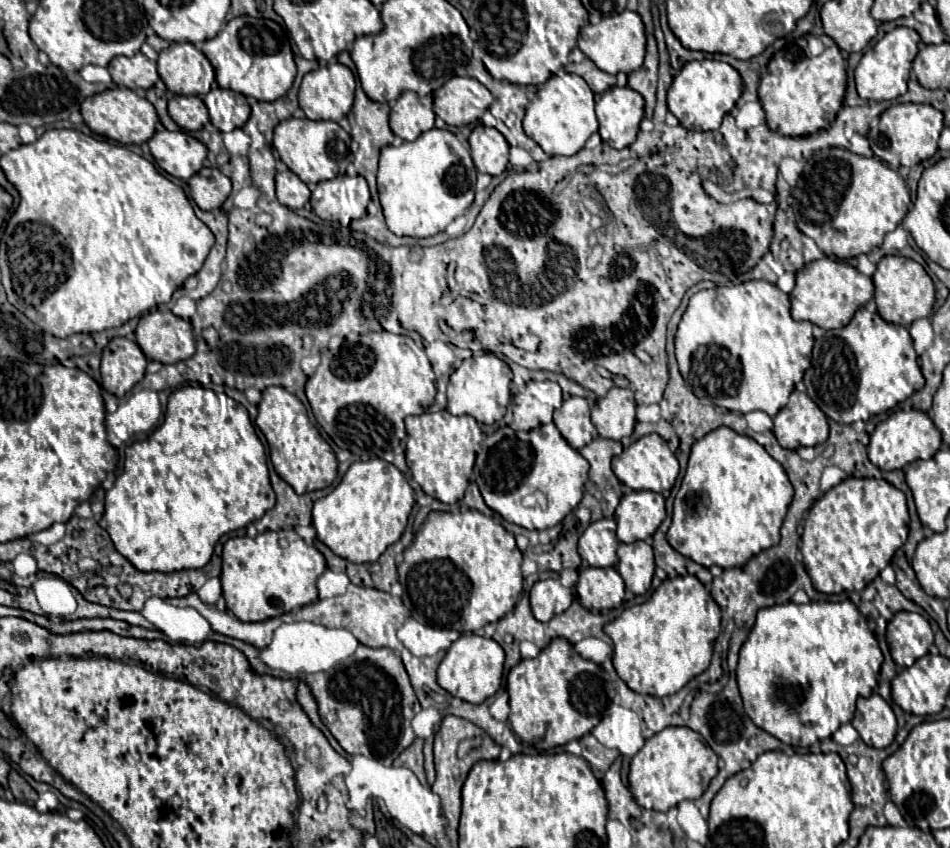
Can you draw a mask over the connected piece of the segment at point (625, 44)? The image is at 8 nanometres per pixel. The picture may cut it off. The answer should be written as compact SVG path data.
M623 11L613 17L603 17L597 25L585 25L577 39L579 49L605 73L617 75L617 73L631 73L643 65L645 57L645 25L635 11Z

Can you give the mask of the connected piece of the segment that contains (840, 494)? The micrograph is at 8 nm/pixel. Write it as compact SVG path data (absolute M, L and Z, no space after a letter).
M847 477L809 509L801 535L803 565L817 591L861 591L889 565L893 553L905 543L907 531L907 503L897 487L885 479Z

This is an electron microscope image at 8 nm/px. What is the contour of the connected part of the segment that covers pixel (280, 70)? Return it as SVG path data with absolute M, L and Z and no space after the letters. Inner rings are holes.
M233 17L225 27L203 43L203 53L215 69L219 87L233 89L257 101L275 101L283 97L295 79L295 61L289 43L289 33L275 21L265 17Z

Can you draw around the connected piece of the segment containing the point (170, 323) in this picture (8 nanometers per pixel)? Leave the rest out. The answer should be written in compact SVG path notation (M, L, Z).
M165 307L145 313L139 319L135 336L147 359L159 363L177 363L195 353L195 339L189 321L173 315Z

